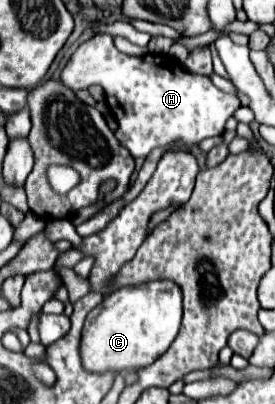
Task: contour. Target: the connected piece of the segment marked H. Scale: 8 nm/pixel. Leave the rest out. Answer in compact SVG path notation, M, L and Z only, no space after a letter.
M98 34L83 42L63 68L61 80L75 92L89 88L89 84L99 84L105 90L107 104L119 122L115 136L133 158L145 158L153 148L169 146L171 142L179 142L181 150L189 150L191 144L219 136L225 130L227 118L241 106L235 96L215 88L209 76L183 70L181 62L173 56L129 56L119 52L107 34Z

